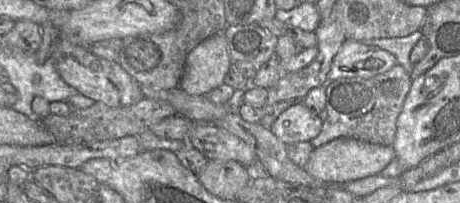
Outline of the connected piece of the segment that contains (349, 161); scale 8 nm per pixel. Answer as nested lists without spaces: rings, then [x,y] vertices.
[[[336,138],[314,148],[303,167],[306,172],[328,185],[343,185],[349,181],[380,174],[395,158],[392,145],[380,145],[353,138]]]

